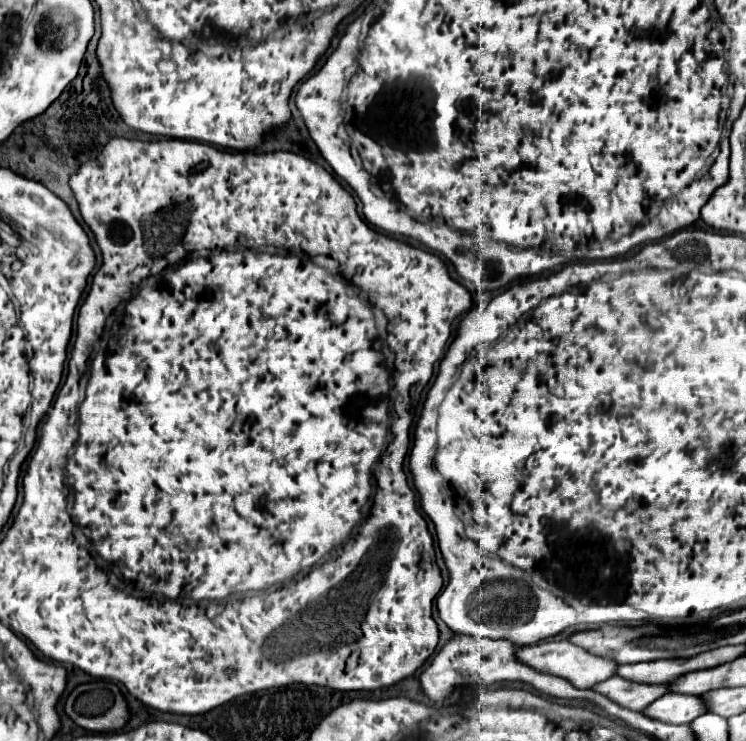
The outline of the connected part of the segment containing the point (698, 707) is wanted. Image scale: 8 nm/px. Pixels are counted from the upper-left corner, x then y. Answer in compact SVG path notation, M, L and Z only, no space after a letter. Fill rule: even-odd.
M668 693L666 697L660 697L650 705L650 709L644 711L648 717L654 717L662 723L692 723L696 717L708 713L706 701L698 695L682 695L682 693Z

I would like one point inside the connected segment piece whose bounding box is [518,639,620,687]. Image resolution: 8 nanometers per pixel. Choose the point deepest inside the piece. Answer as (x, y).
(562, 658)

